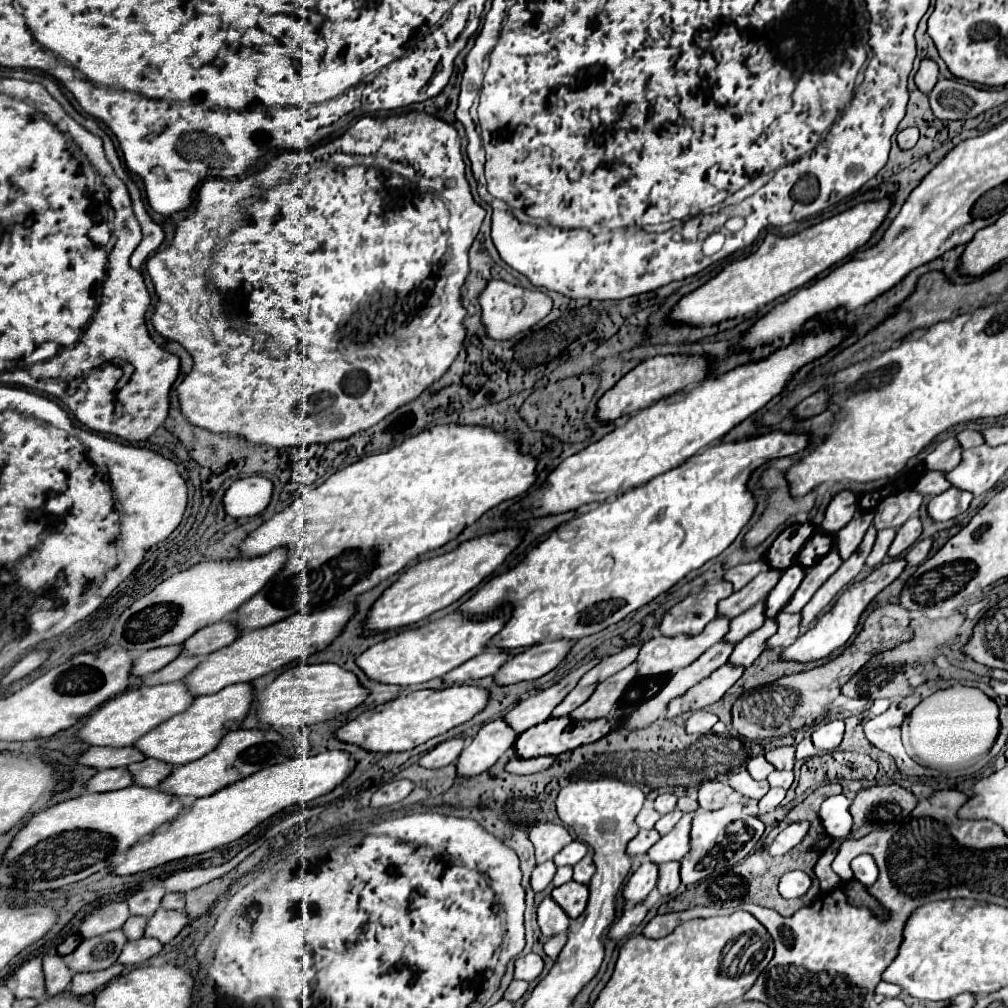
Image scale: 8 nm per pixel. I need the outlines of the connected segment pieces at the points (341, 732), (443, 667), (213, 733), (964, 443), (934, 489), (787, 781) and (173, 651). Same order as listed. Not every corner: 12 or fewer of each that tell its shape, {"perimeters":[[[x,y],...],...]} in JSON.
{"perimeters":[[[473,685],[415,691],[337,729],[367,753],[409,751],[487,705]],[[449,613],[369,647],[375,683],[421,685],[483,653],[509,617]],[[251,685],[197,697],[133,743],[185,765],[239,729]],[[965,429],[957,435],[963,449],[983,445],[979,431]],[[927,471],[917,483],[923,495],[939,495],[951,487],[945,473]],[[773,771],[769,775],[771,787],[789,789],[793,771]],[[169,645],[151,649],[133,661],[131,675],[163,669],[179,653]]]}

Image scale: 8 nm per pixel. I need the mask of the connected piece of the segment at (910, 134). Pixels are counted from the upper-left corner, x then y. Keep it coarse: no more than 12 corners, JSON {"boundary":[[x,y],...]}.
{"boundary":[[903,129],[897,133],[897,145],[911,149],[919,141],[919,129]]}

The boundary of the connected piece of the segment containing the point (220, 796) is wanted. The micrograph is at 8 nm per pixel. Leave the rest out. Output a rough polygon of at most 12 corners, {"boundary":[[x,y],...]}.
{"boundary":[[345,751],[265,767],[195,799],[133,845],[113,875],[141,873],[237,841],[333,791]]}

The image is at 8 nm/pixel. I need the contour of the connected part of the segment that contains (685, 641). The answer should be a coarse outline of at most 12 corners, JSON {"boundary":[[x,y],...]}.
{"boundary":[[713,619],[693,637],[655,637],[637,657],[639,675],[673,673],[691,665],[729,633]]}

